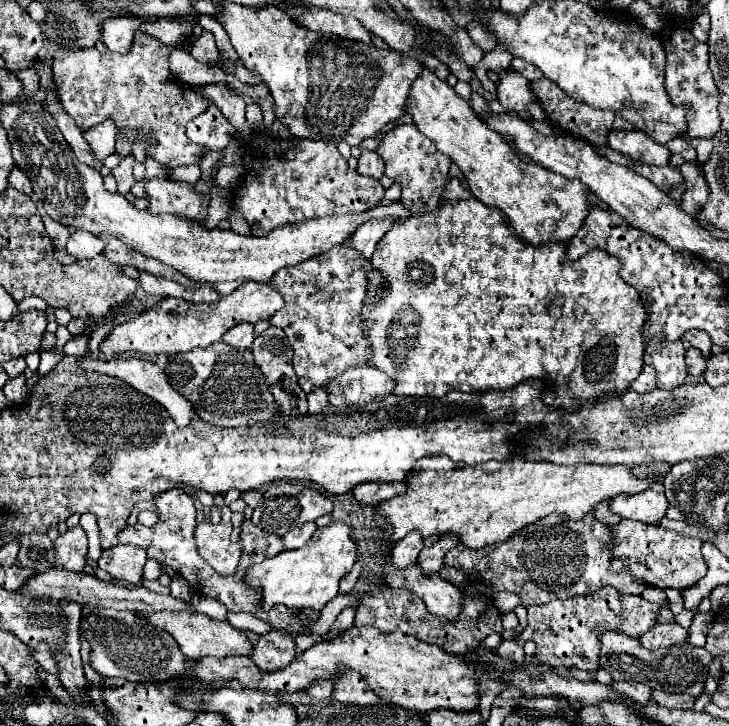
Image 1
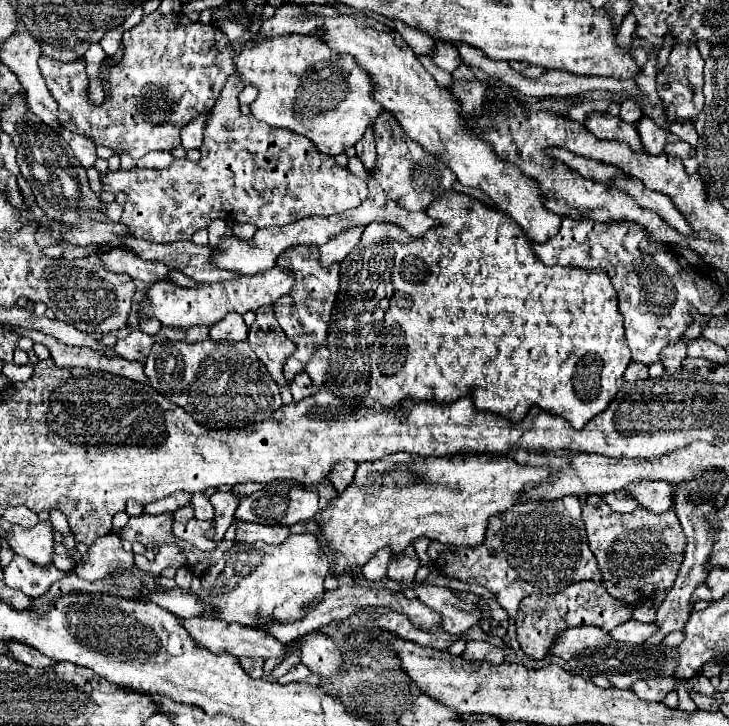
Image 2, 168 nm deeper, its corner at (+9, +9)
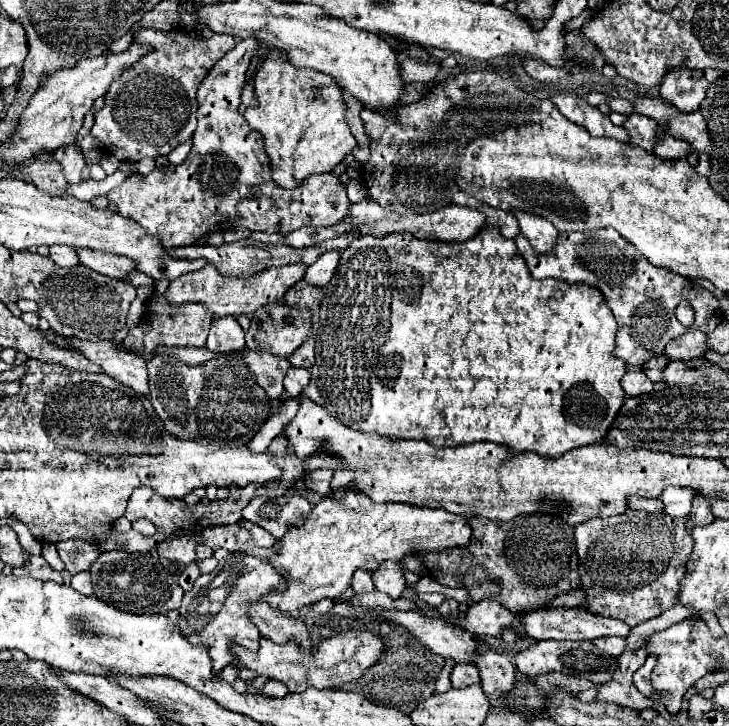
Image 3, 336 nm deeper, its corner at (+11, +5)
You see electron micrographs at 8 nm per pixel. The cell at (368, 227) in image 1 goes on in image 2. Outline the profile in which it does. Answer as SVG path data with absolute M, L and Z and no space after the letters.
M352 228L346 230L342 234L338 234L336 238L332 238L330 242L326 242L324 246L320 246L320 264L326 268L334 262L342 262L342 258L358 244L358 238L362 236L364 228Z

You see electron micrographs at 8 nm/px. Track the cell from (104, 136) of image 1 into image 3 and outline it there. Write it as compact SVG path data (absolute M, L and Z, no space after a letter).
M76 144L62 146L60 150L54 152L54 156L64 166L68 184L76 184L82 180L82 170L86 166L86 158L84 158L84 152L80 146L76 146Z

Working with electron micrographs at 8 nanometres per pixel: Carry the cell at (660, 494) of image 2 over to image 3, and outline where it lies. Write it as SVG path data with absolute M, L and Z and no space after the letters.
M668 486L668 490L664 490L664 494L662 494L664 512L670 516L688 516L694 496L696 496L696 492L690 488Z

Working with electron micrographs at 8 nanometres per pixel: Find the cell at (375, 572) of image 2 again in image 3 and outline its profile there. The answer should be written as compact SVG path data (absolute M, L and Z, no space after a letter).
M356 570L354 578L352 578L352 588L356 590L356 594L360 594L360 592L372 592L374 590L372 572L368 572L368 570Z

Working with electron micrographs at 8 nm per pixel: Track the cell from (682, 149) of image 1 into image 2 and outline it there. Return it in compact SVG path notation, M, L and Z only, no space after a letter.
M646 114L636 122L636 130L640 134L644 152L650 152L650 154L662 154L664 144L678 140L678 136L674 136L672 132L662 130L660 126L656 126L654 120L650 120Z

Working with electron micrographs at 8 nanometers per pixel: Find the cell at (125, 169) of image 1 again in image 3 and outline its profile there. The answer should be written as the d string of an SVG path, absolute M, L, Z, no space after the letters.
M246 38L240 44L236 44L234 50L230 50L216 66L210 70L210 74L204 78L204 82L198 88L198 128L192 136L192 150L188 158L178 164L175 170L156 168L150 174L134 173L128 176L120 186L108 192L108 200L118 206L118 212L124 218L130 218L138 222L148 234L156 234L160 238L160 244L166 248L172 246L190 246L198 238L212 234L212 232L226 232L232 228L248 228L248 230L260 230L260 232L278 232L278 234L290 234L302 226L332 226L348 216L350 200L346 196L344 184L338 180L336 174L312 174L304 178L296 190L280 190L276 182L272 182L272 166L268 162L268 154L264 154L264 138L260 138L258 130L252 130L248 122L238 112L240 106L240 94L246 86L246 72L250 62L258 52L262 52L264 46L256 42L256 38Z

